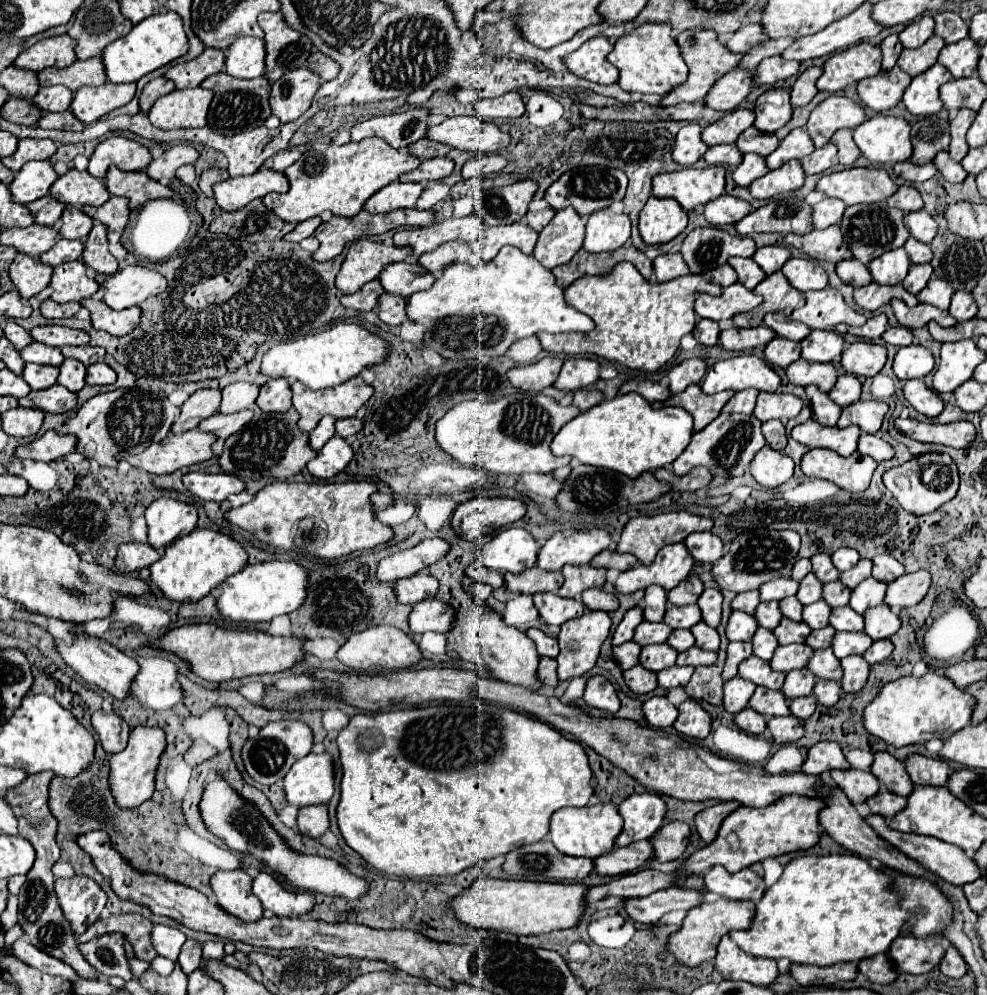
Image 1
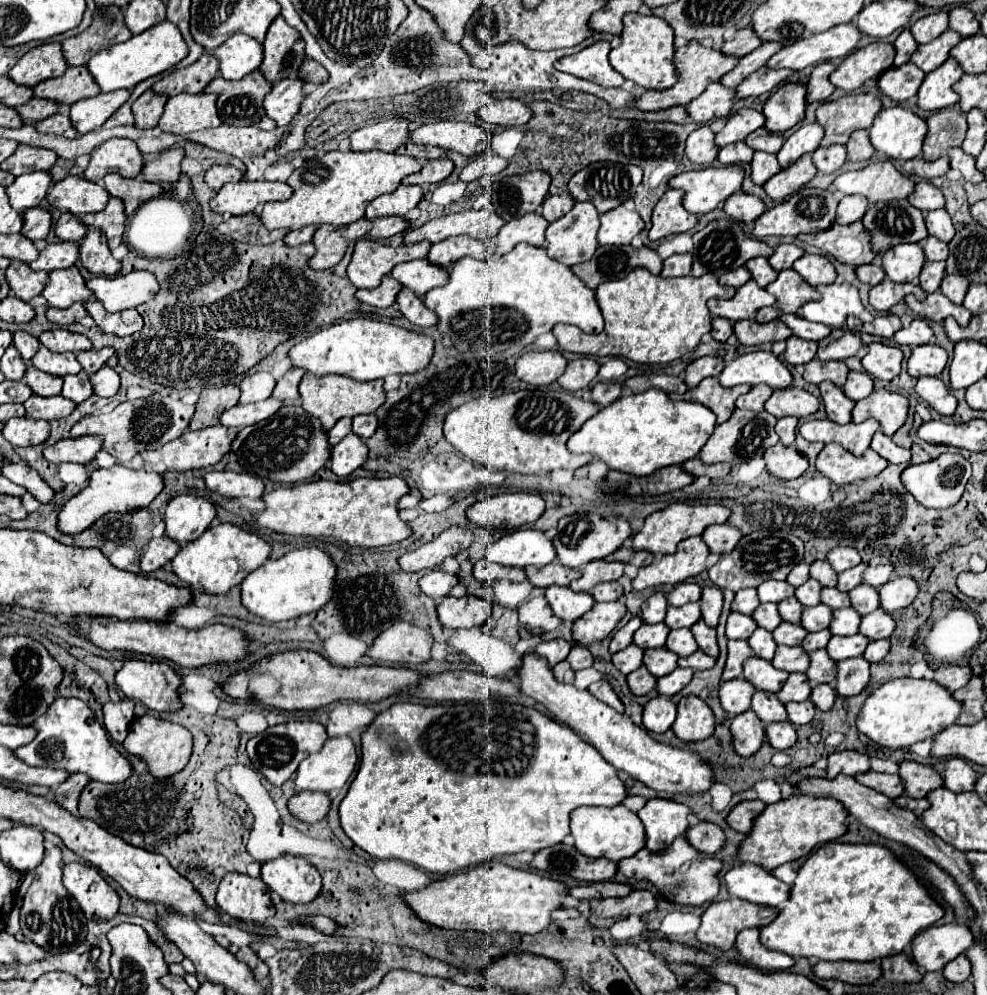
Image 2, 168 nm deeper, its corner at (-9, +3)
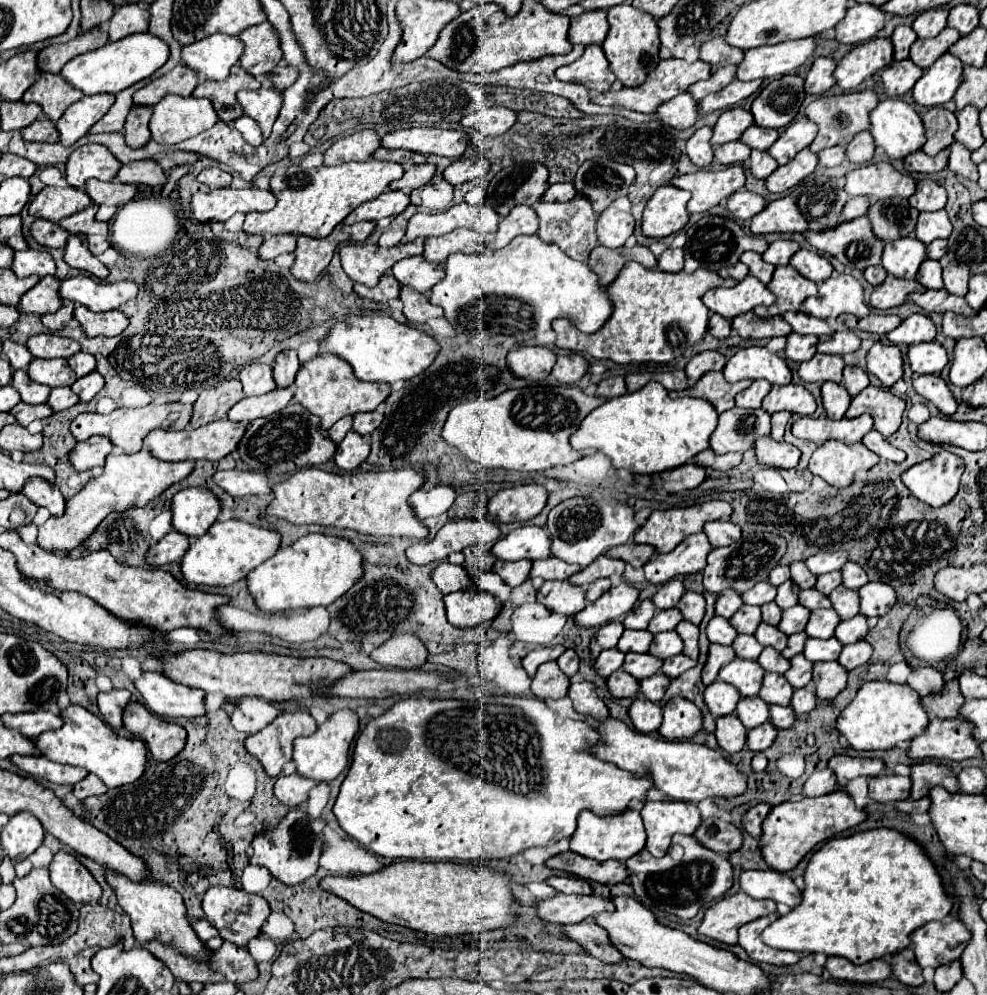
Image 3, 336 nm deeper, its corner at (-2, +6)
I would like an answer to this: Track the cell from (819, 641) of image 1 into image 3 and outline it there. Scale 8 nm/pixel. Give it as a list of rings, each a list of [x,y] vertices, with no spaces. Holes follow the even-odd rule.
[[[805,631],[795,633],[795,635],[789,635],[789,643],[787,643],[787,649],[783,649],[783,655],[785,655],[787,659],[795,657],[797,653],[801,653],[801,651],[803,651],[805,641],[807,641],[807,633],[805,633]]]

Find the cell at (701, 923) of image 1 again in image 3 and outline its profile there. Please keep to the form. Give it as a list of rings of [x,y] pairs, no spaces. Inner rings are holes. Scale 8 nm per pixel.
[[[743,891],[725,897],[705,909],[703,921],[697,927],[699,935],[705,935],[709,939],[735,945],[737,943],[737,929],[753,919],[759,919],[763,915],[777,913],[777,905],[773,901],[757,901],[745,895]]]

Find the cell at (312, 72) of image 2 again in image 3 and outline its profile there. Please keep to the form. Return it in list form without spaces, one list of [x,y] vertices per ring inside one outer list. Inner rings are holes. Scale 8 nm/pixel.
[[[281,61],[279,67],[275,67],[275,71],[271,73],[273,87],[279,89],[279,91],[283,91],[283,89],[287,89],[289,85],[293,85],[293,83],[297,81],[297,77],[299,77],[299,69],[297,69],[297,67],[291,67],[291,65],[285,63],[285,61]]]

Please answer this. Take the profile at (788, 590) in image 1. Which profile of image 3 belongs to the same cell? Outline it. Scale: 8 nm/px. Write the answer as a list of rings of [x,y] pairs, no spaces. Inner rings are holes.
[[[761,581],[753,589],[749,589],[747,593],[743,593],[743,601],[747,605],[763,605],[763,603],[773,601],[775,595],[777,595],[777,587],[771,585],[769,581]]]

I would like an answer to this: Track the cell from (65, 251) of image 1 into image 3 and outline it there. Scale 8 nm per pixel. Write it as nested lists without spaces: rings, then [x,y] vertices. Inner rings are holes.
[[[27,249],[27,251],[17,251],[13,267],[17,277],[29,277],[29,275],[55,275],[55,261],[49,251],[45,249]]]

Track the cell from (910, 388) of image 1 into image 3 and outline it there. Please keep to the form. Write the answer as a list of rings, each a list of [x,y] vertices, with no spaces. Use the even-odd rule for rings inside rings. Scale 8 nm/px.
[[[919,375],[913,377],[913,389],[925,397],[927,401],[931,401],[943,415],[953,415],[957,409],[957,401],[953,399],[949,387],[945,385],[945,381],[937,375]]]

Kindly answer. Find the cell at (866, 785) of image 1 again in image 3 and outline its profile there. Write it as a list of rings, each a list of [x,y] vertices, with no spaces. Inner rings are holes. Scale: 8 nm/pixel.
[[[877,775],[877,777],[869,777],[867,783],[869,783],[869,797],[879,803],[909,799],[909,791],[911,791],[909,777]]]

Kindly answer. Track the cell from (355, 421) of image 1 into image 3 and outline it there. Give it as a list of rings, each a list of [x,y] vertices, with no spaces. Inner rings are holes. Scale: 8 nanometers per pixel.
[[[371,411],[371,413],[357,413],[353,417],[353,431],[359,433],[359,435],[365,435],[365,433],[373,433],[383,421],[383,415],[377,413],[377,411]]]

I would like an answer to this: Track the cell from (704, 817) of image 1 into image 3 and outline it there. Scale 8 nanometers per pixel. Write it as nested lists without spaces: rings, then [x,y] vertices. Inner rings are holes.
[[[759,803],[755,807],[751,807],[745,815],[743,815],[743,821],[745,821],[745,831],[753,837],[759,837],[761,835],[761,821],[767,817],[771,805],[767,803]]]

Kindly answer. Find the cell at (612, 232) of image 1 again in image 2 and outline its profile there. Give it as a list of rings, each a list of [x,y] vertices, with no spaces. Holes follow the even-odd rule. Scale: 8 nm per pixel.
[[[624,206],[604,212],[600,216],[600,222],[602,224],[598,230],[598,242],[602,246],[626,246],[644,228],[640,214],[626,210]]]

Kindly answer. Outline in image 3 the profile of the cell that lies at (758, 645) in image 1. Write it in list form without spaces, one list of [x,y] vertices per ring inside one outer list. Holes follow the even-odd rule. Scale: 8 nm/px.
[[[737,635],[731,647],[735,649],[737,657],[743,657],[743,659],[757,659],[763,651],[763,645],[759,645],[755,635]]]

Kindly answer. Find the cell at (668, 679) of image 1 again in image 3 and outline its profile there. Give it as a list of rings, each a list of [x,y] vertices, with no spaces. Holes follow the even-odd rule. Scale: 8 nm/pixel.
[[[657,673],[657,675],[653,675],[653,677],[647,677],[647,679],[639,681],[639,687],[641,687],[641,693],[643,693],[649,701],[657,701],[657,703],[659,703],[659,701],[663,699],[669,683],[671,683],[669,677],[665,677],[663,673]]]

